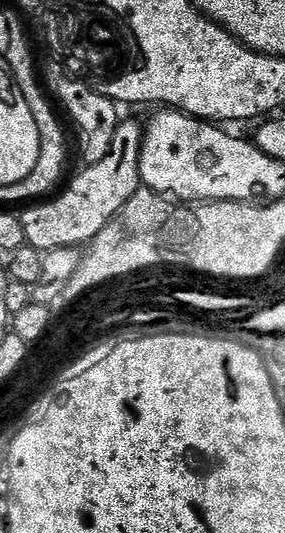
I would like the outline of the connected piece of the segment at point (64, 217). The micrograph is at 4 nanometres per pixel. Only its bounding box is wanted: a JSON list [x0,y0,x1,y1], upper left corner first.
[20,120,142,253]

